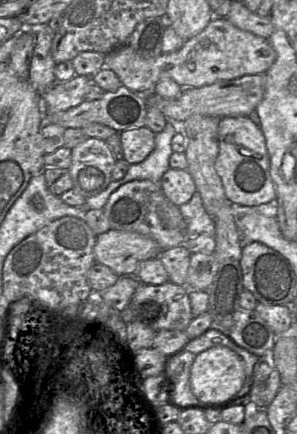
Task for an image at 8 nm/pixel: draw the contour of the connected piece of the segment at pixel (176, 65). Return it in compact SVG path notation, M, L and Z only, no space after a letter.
M214 17L204 30L186 40L182 47L172 53L161 54L156 58L143 58L133 48L125 44L105 55L104 67L112 70L128 89L143 95L150 91L160 79L169 78L182 88L196 88L216 82L236 79L245 75L265 74L276 60L276 52L268 39L256 36L234 26L223 17Z

